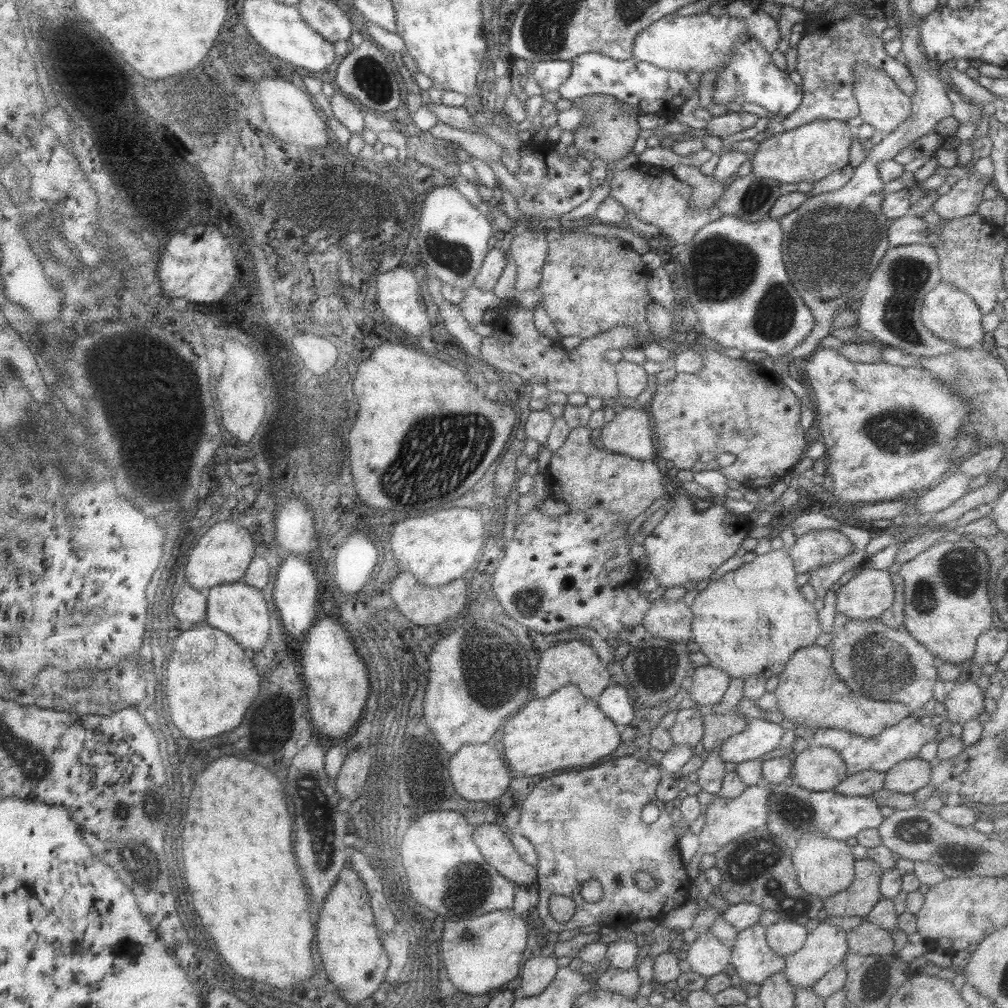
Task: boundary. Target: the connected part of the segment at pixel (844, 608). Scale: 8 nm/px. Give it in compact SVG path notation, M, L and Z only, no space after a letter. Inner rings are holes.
M859 567L859 573L837 586L834 594L834 612L848 620L876 620L893 602L893 584L887 570Z

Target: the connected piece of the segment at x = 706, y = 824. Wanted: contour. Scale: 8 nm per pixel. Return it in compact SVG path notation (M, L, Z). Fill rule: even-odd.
M757 782L753 786L747 786L741 794L735 798L719 798L714 796L703 808L703 825L700 832L696 834L699 849L697 854L714 855L717 850L727 846L733 839L747 834L760 826L764 826L767 820L767 803L766 798L771 790L772 785L765 782Z

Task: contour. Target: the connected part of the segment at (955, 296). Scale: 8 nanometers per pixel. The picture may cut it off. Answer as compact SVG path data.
M939 281L937 286L928 292L922 301L920 323L941 340L948 342L953 348L976 348L983 340L983 330L980 325L982 312L979 312L974 300L964 292L950 284Z

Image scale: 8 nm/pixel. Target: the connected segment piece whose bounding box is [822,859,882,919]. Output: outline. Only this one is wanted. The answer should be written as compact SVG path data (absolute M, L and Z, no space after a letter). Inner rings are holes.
M859 860L853 864L853 879L847 889L831 895L822 901L827 915L849 918L863 918L881 898L879 880L881 869L871 860Z

